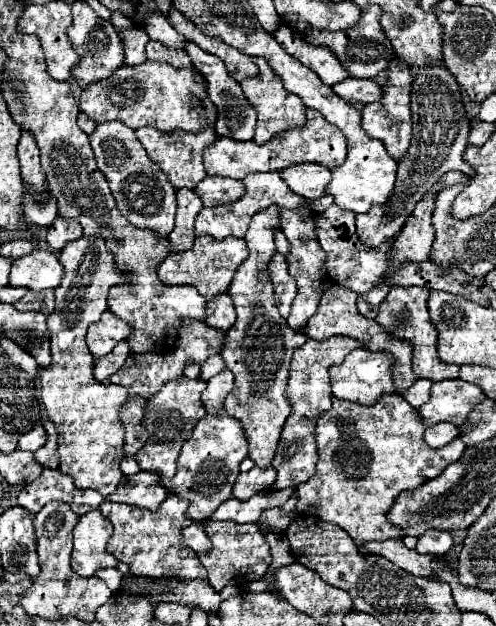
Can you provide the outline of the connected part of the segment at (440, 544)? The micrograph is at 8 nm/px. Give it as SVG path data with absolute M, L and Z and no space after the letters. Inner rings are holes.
M427 531L417 539L417 553L445 555L453 547L453 537L447 531Z

